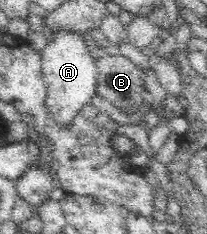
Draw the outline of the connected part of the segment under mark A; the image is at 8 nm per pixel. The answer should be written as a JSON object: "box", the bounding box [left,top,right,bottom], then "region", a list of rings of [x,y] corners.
{"box":[41,30,98,127],"region":[[[61,30],[54,33],[54,39],[48,41],[45,51],[41,52],[42,81],[46,88],[43,107],[47,110],[48,119],[58,127],[71,127],[75,117],[91,103],[96,95],[98,70],[96,61],[88,55],[85,42],[79,32]]]}

